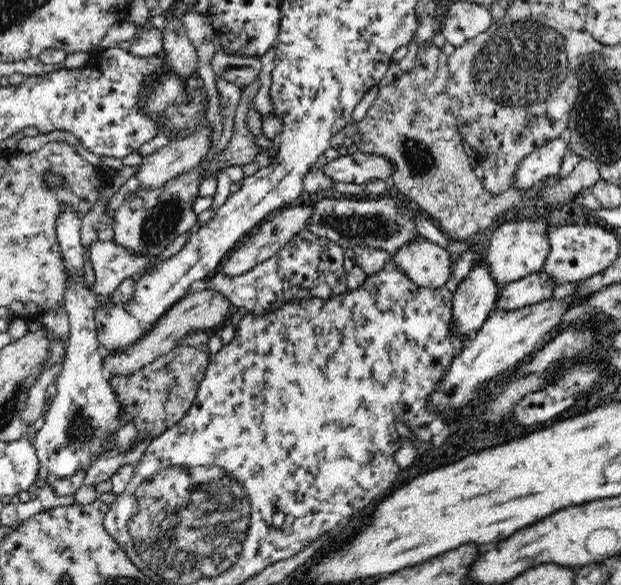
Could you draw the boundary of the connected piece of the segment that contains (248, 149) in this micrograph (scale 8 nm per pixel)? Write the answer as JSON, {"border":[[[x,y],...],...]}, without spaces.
{"border":[[[258,77],[250,86],[243,89],[242,98],[240,99],[239,106],[236,108],[234,116],[233,136],[228,143],[224,153],[217,155],[216,159],[212,161],[210,168],[212,171],[220,167],[230,168],[231,166],[246,166],[247,164],[257,161],[257,158],[264,153],[265,155],[270,154],[262,146],[256,144],[256,136],[252,134],[248,129],[246,121],[246,113],[248,113],[248,107],[250,103],[258,95],[262,84],[260,84],[260,77]]]}

